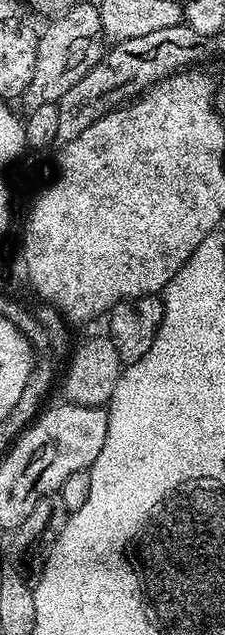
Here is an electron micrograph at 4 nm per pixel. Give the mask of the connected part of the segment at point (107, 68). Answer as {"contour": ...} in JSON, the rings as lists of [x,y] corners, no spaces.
{"contour":[[[186,25],[157,29],[157,33],[148,33],[146,37],[133,37],[129,41],[115,43],[112,51],[110,48],[104,54],[103,59],[97,61],[97,65],[93,65],[93,69],[89,69],[89,73],[85,73],[85,77],[81,77],[81,81],[77,81],[77,85],[73,85],[73,89],[69,89],[69,93],[65,93],[59,98],[57,104],[59,108],[58,138],[63,143],[73,141],[73,137],[77,137],[85,129],[89,129],[89,125],[93,125],[93,121],[105,117],[105,113],[114,111],[115,108],[122,107],[124,103],[142,95],[151,84],[160,83],[161,80],[176,74],[180,69],[190,68],[194,64],[191,62],[199,55],[199,43],[201,43],[201,37],[197,33],[193,33],[193,29]]]}

